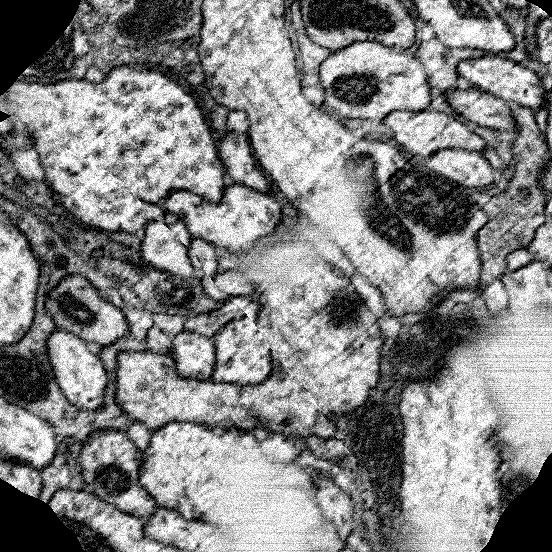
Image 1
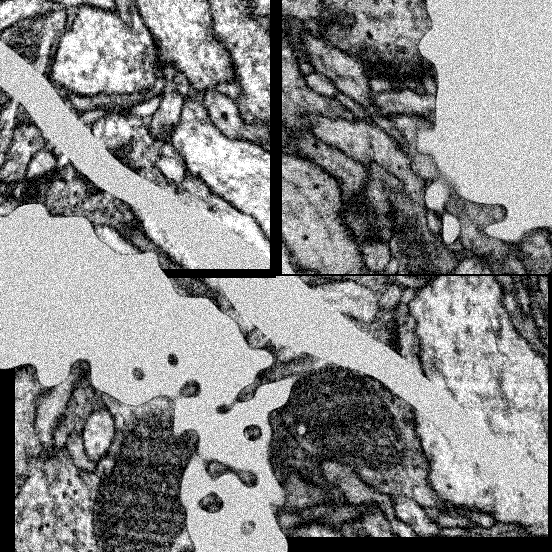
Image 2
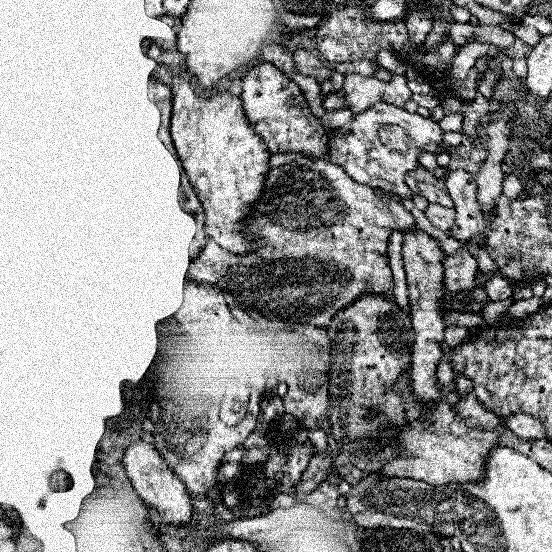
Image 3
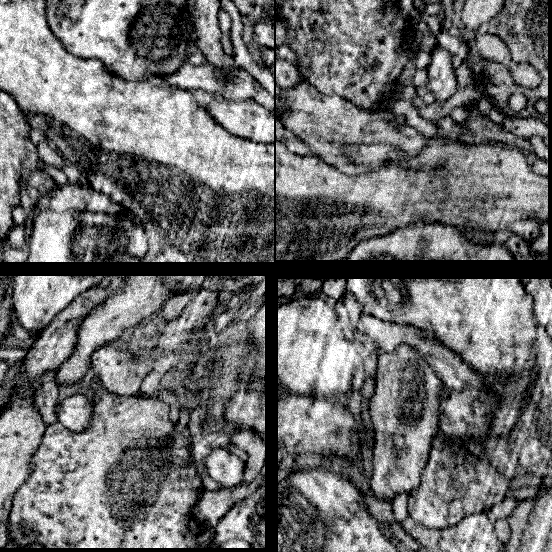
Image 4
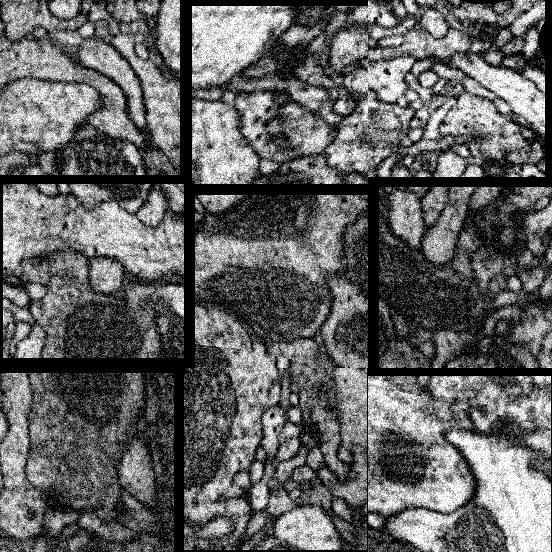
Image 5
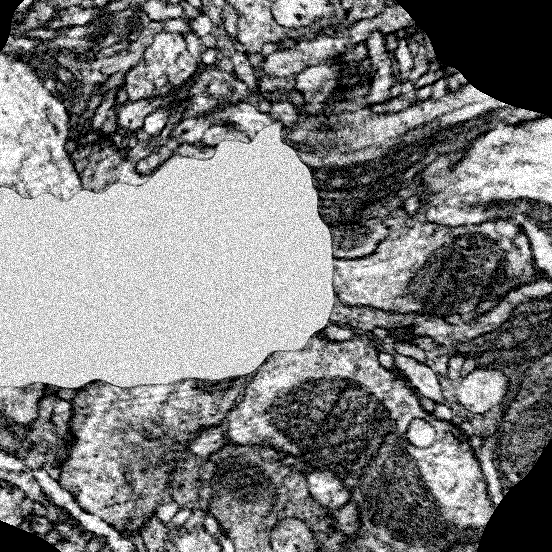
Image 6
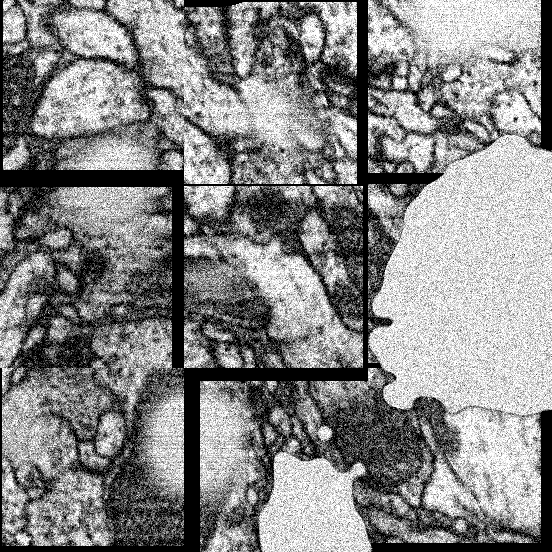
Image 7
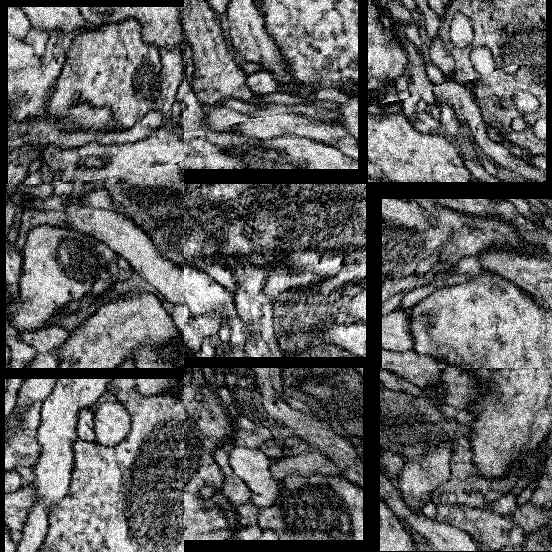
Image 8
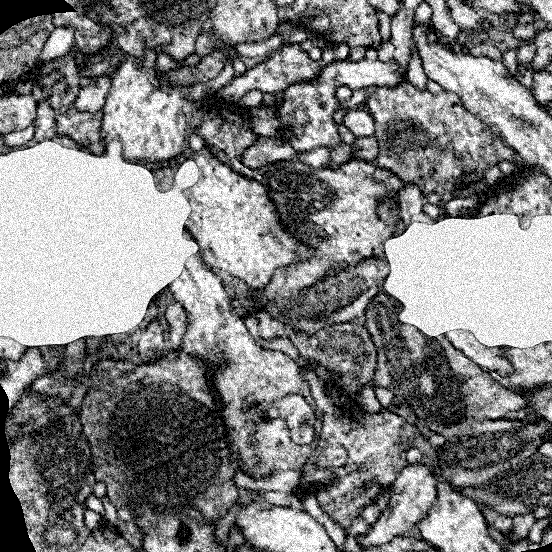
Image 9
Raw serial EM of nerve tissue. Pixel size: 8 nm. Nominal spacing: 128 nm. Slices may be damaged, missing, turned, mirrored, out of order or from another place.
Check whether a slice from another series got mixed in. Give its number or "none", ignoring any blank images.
1

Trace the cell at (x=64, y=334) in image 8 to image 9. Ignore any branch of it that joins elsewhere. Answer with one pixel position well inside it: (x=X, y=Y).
(x=151, y=346)

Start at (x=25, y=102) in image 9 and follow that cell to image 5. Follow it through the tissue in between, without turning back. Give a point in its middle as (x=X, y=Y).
(x=65, y=5)

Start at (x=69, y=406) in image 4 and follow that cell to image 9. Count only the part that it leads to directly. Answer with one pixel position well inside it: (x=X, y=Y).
(x=290, y=535)

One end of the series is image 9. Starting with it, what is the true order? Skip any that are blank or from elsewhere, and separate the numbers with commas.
9, 3, 5, 6, 7, 2, 8, 4

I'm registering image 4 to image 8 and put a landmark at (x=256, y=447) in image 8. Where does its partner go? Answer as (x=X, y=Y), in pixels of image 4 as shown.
(x=242, y=454)

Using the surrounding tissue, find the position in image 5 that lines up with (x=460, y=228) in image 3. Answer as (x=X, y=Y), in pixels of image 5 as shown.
(x=438, y=213)

